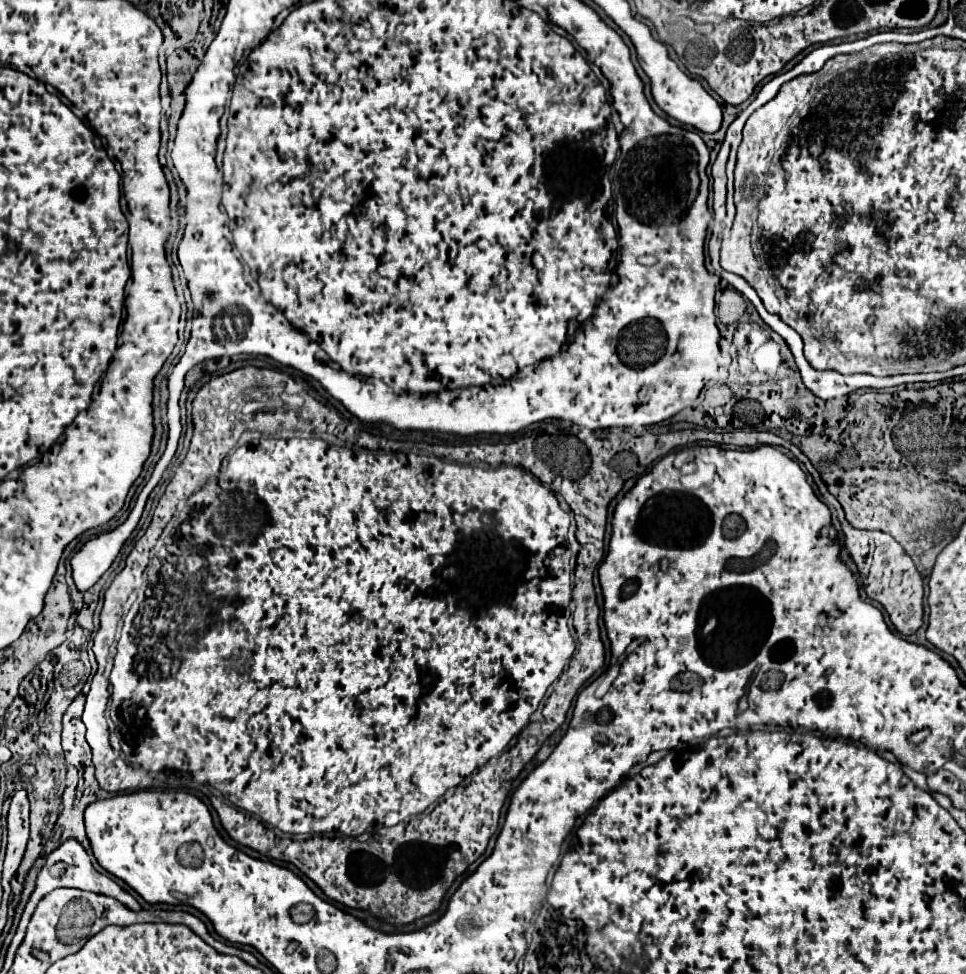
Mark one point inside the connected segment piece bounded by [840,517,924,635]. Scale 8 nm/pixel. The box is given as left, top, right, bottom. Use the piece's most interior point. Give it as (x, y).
(893, 581)

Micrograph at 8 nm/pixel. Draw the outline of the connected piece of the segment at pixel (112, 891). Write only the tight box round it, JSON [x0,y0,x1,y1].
[20,837,140,929]

